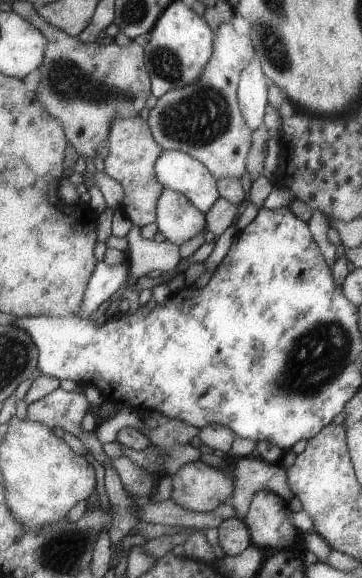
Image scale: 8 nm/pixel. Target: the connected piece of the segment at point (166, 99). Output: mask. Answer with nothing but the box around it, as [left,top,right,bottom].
[148,21,256,182]

